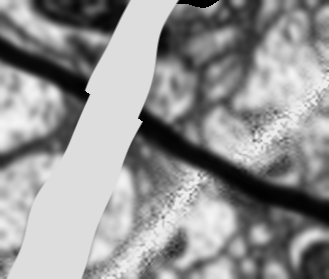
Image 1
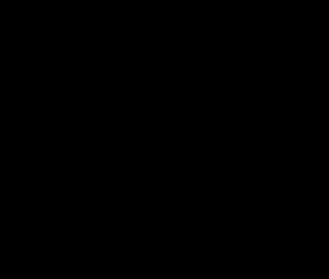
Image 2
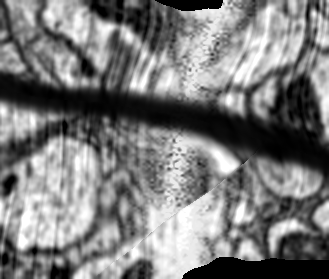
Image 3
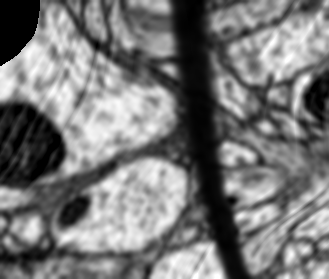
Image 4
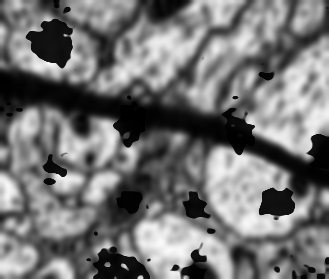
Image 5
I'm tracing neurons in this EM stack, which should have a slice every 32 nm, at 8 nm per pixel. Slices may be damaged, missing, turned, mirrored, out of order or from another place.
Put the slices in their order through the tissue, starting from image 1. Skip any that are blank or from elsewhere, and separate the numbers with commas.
1, 3, 5, 4

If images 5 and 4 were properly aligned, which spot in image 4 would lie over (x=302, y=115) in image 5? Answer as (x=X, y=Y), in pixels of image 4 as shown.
(x=79, y=92)

